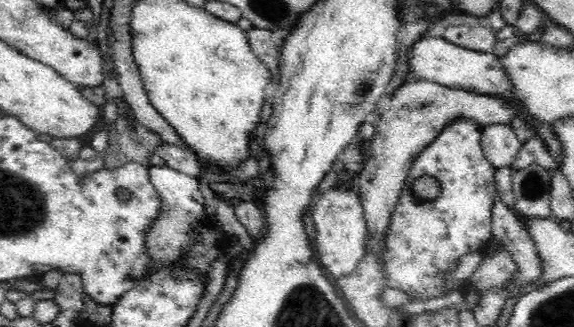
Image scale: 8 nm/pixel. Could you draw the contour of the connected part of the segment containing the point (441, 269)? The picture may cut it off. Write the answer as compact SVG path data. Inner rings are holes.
M455 119L446 129L421 152L413 162L407 179L401 190L400 201L393 211L385 237L382 253L384 280L387 287L405 291L414 301L425 301L433 297L447 295L445 275L449 275L459 259L467 253L477 252L492 237L492 210L495 202L496 167L485 158L481 137L483 129L472 119ZM419 177L435 177L440 183L441 193L432 202L421 201L411 187Z

